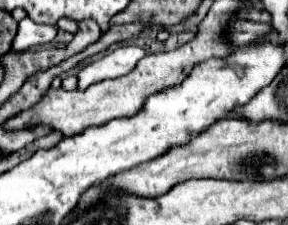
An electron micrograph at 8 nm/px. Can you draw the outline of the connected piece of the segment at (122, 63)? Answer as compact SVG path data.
M120 46L114 52L110 52L108 56L90 62L88 66L84 66L76 78L78 90L86 90L90 84L106 80L106 78L118 78L128 74L138 60L142 60L146 56L146 51L137 46Z

